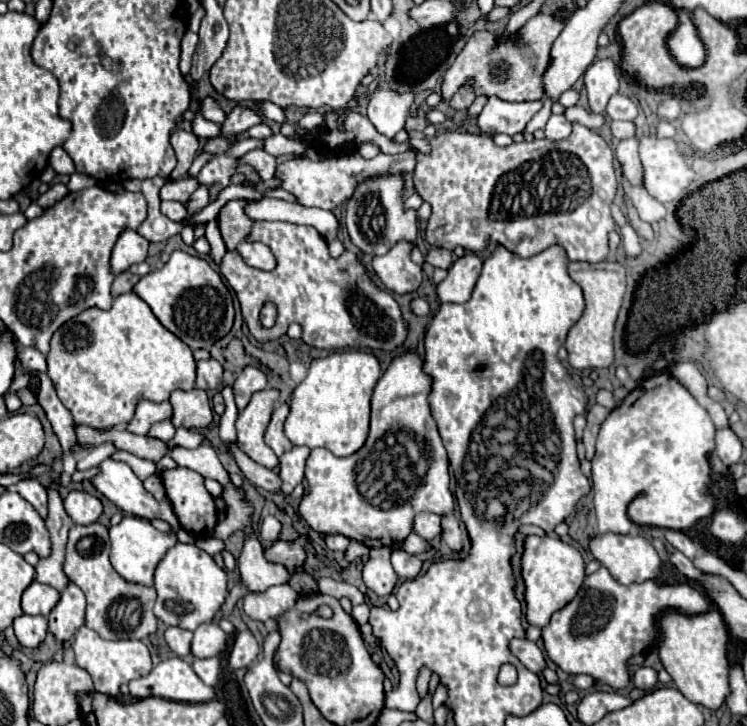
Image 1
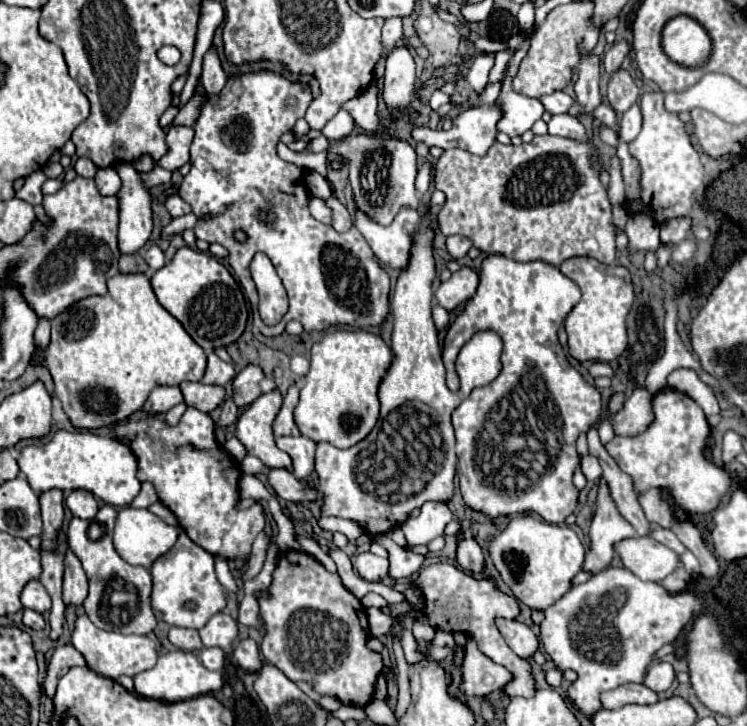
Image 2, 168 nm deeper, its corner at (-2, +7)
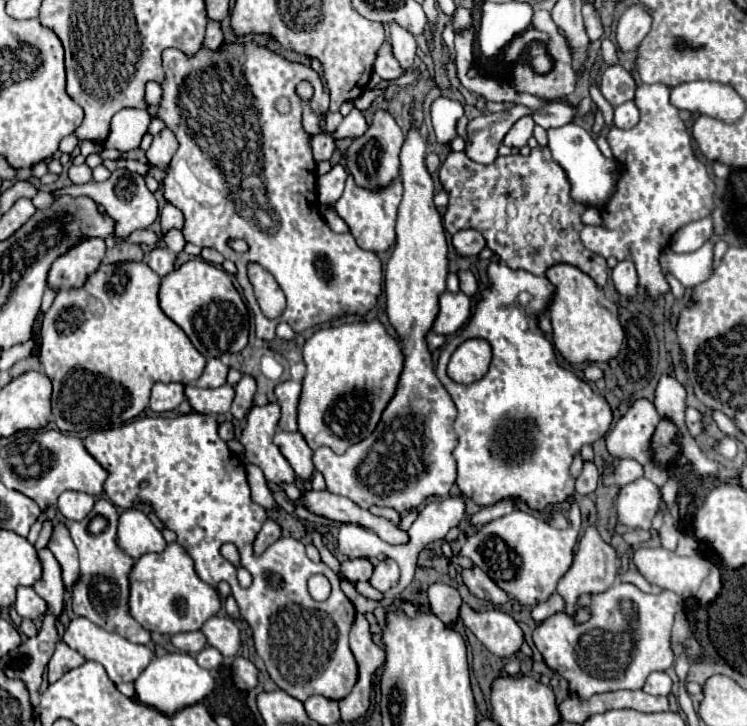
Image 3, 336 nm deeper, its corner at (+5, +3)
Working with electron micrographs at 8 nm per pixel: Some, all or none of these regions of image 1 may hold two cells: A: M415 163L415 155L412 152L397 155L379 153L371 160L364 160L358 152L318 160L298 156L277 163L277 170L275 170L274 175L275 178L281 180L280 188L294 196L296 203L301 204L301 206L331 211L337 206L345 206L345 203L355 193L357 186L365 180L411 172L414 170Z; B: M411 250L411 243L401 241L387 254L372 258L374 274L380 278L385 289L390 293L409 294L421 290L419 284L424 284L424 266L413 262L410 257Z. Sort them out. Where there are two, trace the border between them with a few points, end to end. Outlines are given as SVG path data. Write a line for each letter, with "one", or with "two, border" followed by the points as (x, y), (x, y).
A: one
B: one

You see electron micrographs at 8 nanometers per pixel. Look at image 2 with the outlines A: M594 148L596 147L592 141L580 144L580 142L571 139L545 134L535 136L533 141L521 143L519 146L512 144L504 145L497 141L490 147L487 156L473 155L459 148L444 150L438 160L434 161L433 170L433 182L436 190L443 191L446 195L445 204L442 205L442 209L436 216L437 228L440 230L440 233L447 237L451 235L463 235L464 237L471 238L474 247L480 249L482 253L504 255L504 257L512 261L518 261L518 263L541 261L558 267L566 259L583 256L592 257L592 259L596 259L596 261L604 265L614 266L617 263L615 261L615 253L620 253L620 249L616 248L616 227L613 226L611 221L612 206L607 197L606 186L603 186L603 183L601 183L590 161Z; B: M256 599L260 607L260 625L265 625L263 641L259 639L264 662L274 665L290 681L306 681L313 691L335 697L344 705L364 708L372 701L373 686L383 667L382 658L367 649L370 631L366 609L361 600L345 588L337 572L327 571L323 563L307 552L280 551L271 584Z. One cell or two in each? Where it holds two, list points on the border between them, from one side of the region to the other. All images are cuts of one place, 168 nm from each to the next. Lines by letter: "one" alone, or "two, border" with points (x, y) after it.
A: one
B: one

